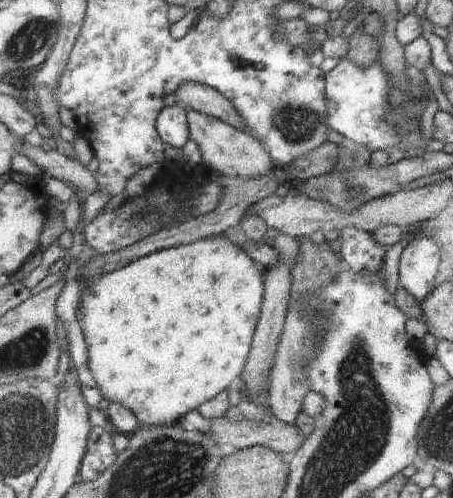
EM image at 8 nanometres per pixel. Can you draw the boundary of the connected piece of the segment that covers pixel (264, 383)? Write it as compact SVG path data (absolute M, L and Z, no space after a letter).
M289 234L278 235L274 238L275 249L280 250L282 263L271 268L270 273L266 274L266 299L264 300L263 312L258 324L258 330L254 338L250 359L248 360L246 371L242 374L248 388L248 398L258 405L268 406L272 389L272 372L276 365L276 354L278 353L283 333L286 329L286 320L290 309L291 293L295 277L294 269L296 258L298 257L302 238L292 237Z

